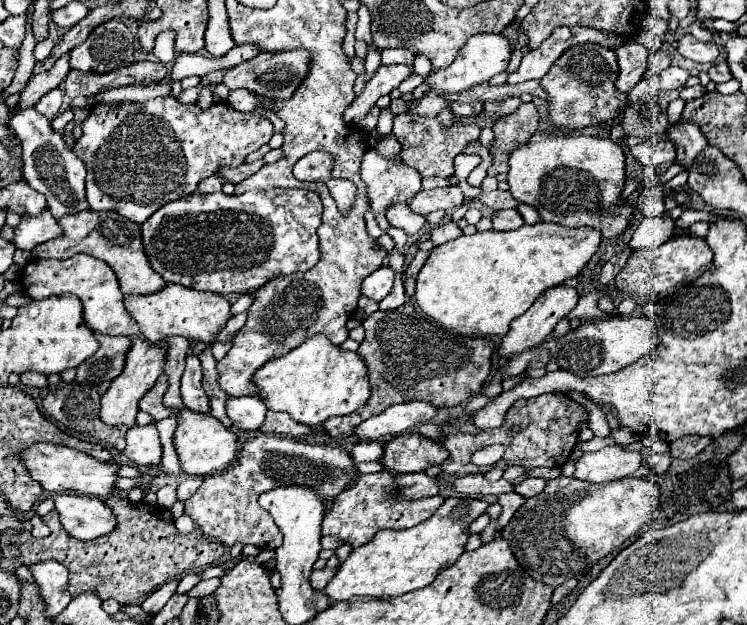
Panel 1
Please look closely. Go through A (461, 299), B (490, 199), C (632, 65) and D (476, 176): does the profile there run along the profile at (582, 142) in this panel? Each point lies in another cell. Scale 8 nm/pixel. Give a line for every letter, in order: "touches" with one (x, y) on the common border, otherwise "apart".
A: touches (575, 226)
B: touches (513, 196)
C: apart
D: apart

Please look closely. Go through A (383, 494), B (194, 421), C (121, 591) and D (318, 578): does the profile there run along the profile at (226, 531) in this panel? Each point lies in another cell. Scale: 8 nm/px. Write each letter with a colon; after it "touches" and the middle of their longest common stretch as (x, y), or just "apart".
A: touches (342, 491)
B: touches (226, 467)
C: touches (211, 537)
D: apart

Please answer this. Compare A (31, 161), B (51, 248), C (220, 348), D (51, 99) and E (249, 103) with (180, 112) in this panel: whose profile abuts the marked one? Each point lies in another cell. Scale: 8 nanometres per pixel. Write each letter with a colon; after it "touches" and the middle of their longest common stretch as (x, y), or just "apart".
A: touches (85, 176)
B: touches (117, 213)
C: apart
D: apart
E: touches (236, 109)

